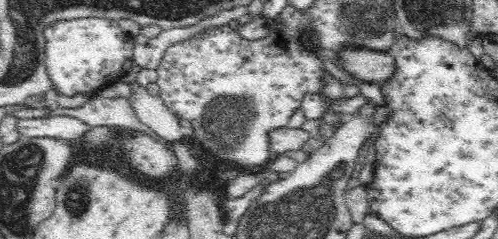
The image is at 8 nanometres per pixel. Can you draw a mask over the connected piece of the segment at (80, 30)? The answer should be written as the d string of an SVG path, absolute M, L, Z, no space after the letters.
M109 18L60 19L42 28L45 37L42 65L52 88L60 94L92 93L106 86L106 79L120 74L120 61L131 57L132 43L117 21Z

